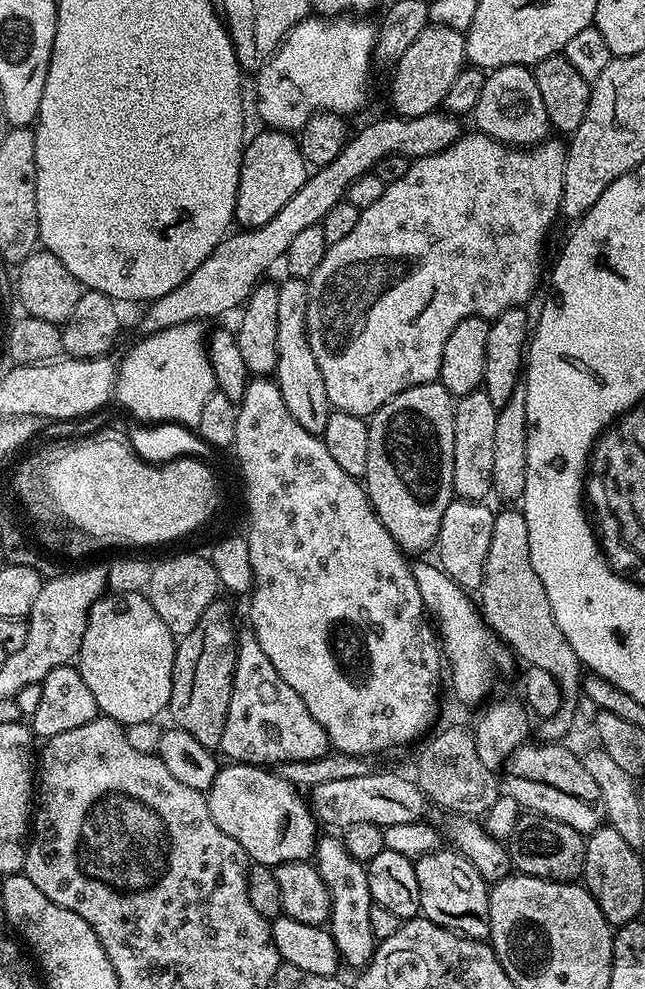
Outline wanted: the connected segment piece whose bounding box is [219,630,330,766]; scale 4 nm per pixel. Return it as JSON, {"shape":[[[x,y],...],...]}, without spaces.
{"shape":[[[250,630],[241,631],[238,636],[230,710],[226,714],[226,730],[222,730],[219,751],[237,764],[261,766],[313,760],[330,751],[326,730],[314,722],[314,714],[306,710],[306,702],[282,682],[282,674],[274,670],[270,658],[266,658],[266,650],[258,646],[256,635]]]}

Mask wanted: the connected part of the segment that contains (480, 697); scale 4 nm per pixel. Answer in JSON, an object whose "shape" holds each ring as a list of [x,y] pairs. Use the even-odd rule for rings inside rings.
{"shape":[[[424,558],[412,564],[414,582],[418,582],[418,594],[422,594],[424,610],[434,621],[442,641],[442,652],[446,664],[452,667],[452,688],[464,704],[480,706],[489,699],[492,688],[493,664],[496,668],[508,668],[514,657],[499,636],[484,622],[477,601],[472,600],[465,589],[459,588],[435,563],[427,564]]]}

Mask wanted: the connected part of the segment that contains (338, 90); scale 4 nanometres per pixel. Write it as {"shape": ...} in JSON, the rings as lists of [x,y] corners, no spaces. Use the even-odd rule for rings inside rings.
{"shape":[[[352,14],[331,18],[305,18],[289,30],[270,59],[255,73],[255,115],[265,120],[269,129],[299,133],[308,119],[316,112],[356,112],[368,100],[368,75],[374,65],[378,28],[368,18],[357,18]]]}

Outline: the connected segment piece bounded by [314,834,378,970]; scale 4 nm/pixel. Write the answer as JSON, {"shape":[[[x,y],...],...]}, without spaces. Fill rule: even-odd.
{"shape":[[[324,835],[317,839],[314,863],[316,869],[322,874],[322,882],[326,882],[330,890],[332,909],[326,927],[338,946],[341,961],[347,967],[349,964],[350,967],[356,968],[355,970],[363,970],[372,961],[372,953],[375,952],[378,943],[370,928],[370,908],[373,903],[368,869],[365,861],[354,858],[354,854],[348,852],[347,846],[339,835]]]}

